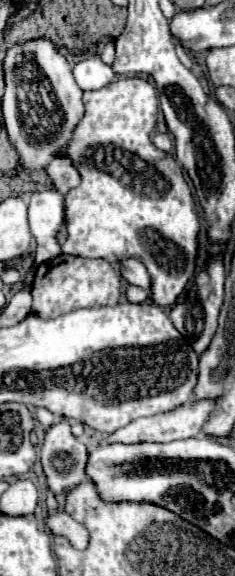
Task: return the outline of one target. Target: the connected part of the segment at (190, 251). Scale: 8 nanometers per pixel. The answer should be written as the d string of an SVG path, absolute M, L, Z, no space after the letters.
M120 77L96 91L84 91L84 117L74 129L74 135L66 149L56 155L70 157L78 169L82 181L66 195L66 229L68 239L62 245L62 253L84 258L102 258L111 264L134 257L142 261L152 277L150 299L162 307L174 305L184 291L188 279L194 275L198 215L194 211L192 191L188 187L180 165L172 155L154 147L148 139L148 129L156 127L158 117L158 93L154 85L140 77Z

